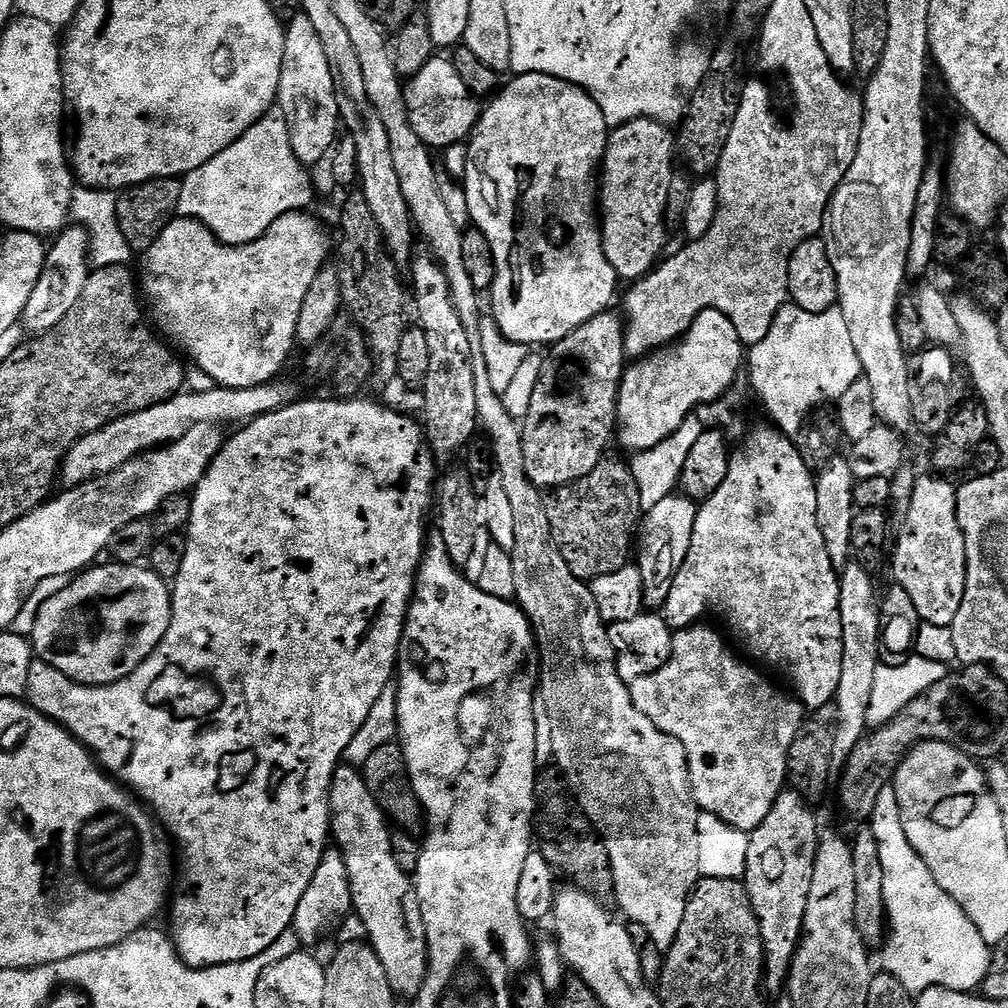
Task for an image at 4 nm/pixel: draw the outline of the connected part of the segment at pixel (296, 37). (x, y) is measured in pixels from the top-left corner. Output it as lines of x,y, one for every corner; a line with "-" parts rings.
297,14
286,24
278,108
288,123
292,149
301,158
319,158
325,155
336,138
336,131
341,131
334,74
330,74
330,62
326,58
322,41
314,30
314,22
310,22
310,18
303,14

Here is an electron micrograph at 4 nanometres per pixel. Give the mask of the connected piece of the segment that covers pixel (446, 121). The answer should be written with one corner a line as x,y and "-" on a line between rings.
433,55
411,79
407,81
404,90
406,110
411,115
410,126
414,126
414,134
422,138
422,142
429,146
442,144
448,146
460,132
460,128
467,126
466,119
460,116
460,104
468,99
466,82
458,78
458,70
451,59
443,60
443,55

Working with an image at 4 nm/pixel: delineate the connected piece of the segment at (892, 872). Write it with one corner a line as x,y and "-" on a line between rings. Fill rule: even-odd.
886,787
882,790
882,794
878,794
870,827
882,854
884,910
886,924
890,929
890,935
882,948
883,971
898,978
898,982
902,982
902,986
906,986
906,990
913,994
931,988
949,988
955,992
972,992
979,989
980,983
986,979
989,972
993,971
993,949
984,941
982,934
978,934
978,926
970,922
962,906
958,906
958,902
954,902
954,898
950,898
950,894
946,894
946,890
942,890
942,886
936,884
934,874
930,874
926,862
922,862
914,846
910,846
910,838
906,838
906,830
902,830
895,787

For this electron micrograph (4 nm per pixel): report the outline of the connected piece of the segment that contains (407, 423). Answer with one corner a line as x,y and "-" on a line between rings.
297,399
295,404
287,404
276,412
268,412
265,416
257,416
255,420
245,423
239,429
241,432
233,440
231,437
221,447
220,452
212,459
204,476
197,482
194,491
191,493
192,517
186,529
188,542
186,558
182,558
182,570
176,575
176,579
170,588
172,594
170,630
166,630
162,642
152,651
150,658
146,658
146,662
142,662
142,666
138,666
129,676
113,684
80,684
77,680
72,680
66,674
62,674
62,670
58,670
49,664
33,662
30,666
27,699
32,707
38,709
42,715
50,717
55,724
61,724
61,726
67,728
85,748
91,751
103,771
107,772
113,780
119,782
123,787
135,793
151,809
155,819
162,825
163,831
165,833
168,831
184,847
184,853
181,854
180,860
184,863
184,880
186,883
194,883
204,872
204,912
192,912
192,900
188,896
180,896
172,904
170,939
176,949
176,955
189,968
217,968
223,964
237,964
243,960
252,960
258,954
262,954
267,950
271,944
276,943
277,938
282,933
292,928
292,919
298,910
298,902
302,902
302,894
306,894
306,886
310,886
310,882
314,878
314,870
318,870
318,866
322,862
325,851
330,844
332,777
335,776
337,768
341,767
346,746
350,746
354,734
358,734
358,730
362,730
362,722
366,722
366,717
369,716
370,710
374,710
374,702
378,702
378,698
382,698
384,691
393,683
394,673
398,668
400,640
404,637
404,621
408,619
408,605
412,603
412,593
416,586
416,569
419,568
420,562
424,558
424,549
426,547
424,523
428,520
428,511
431,508
433,511
434,508
433,492
438,484
438,475
436,476
437,461
426,447
425,430
417,421
415,424
410,417
403,416
402,413
395,412
394,409
387,408
384,404
375,404
372,400
362,399

